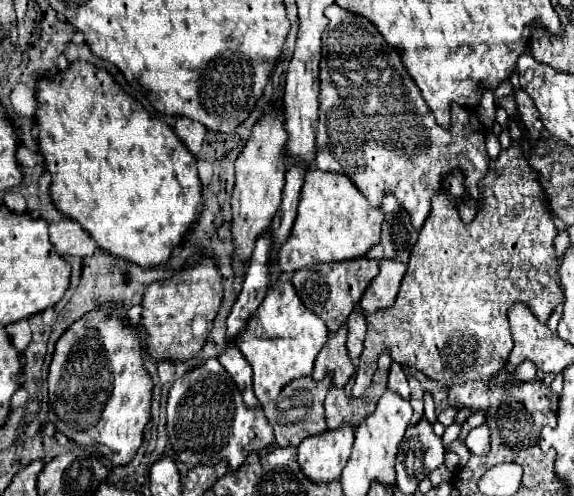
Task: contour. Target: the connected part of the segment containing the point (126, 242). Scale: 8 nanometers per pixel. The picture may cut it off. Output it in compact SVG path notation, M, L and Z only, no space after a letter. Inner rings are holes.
M75 61L69 65L67 71L59 71L55 81L47 81L41 79L39 81L39 109L37 109L37 123L39 123L39 151L45 157L45 167L51 173L53 181L51 181L51 199L57 207L57 211L61 211L65 217L77 221L95 241L103 251L109 251L111 255L123 257L131 263L137 263L143 269L151 269L157 267L159 263L167 261L171 257L171 251L177 243L181 243L183 235L187 233L187 229L191 227L191 223L197 217L197 207L201 203L201 183L199 183L199 175L197 175L197 159L189 153L189 149L179 141L179 137L175 135L175 131L165 125L161 119L149 115L141 103L137 103L133 97L129 97L115 81L113 77L105 71L105 69L97 69L95 65L87 63L87 61Z

